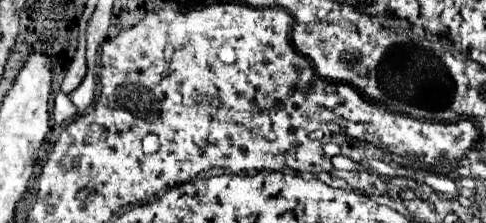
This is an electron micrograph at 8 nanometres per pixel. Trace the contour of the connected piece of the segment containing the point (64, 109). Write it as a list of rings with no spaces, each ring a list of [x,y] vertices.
[[[57,93],[55,95],[55,103],[53,103],[53,119],[55,119],[55,123],[67,123],[67,121],[71,121],[75,115],[77,115],[77,109],[75,109],[75,105],[71,103],[71,99],[65,95],[65,93]]]

